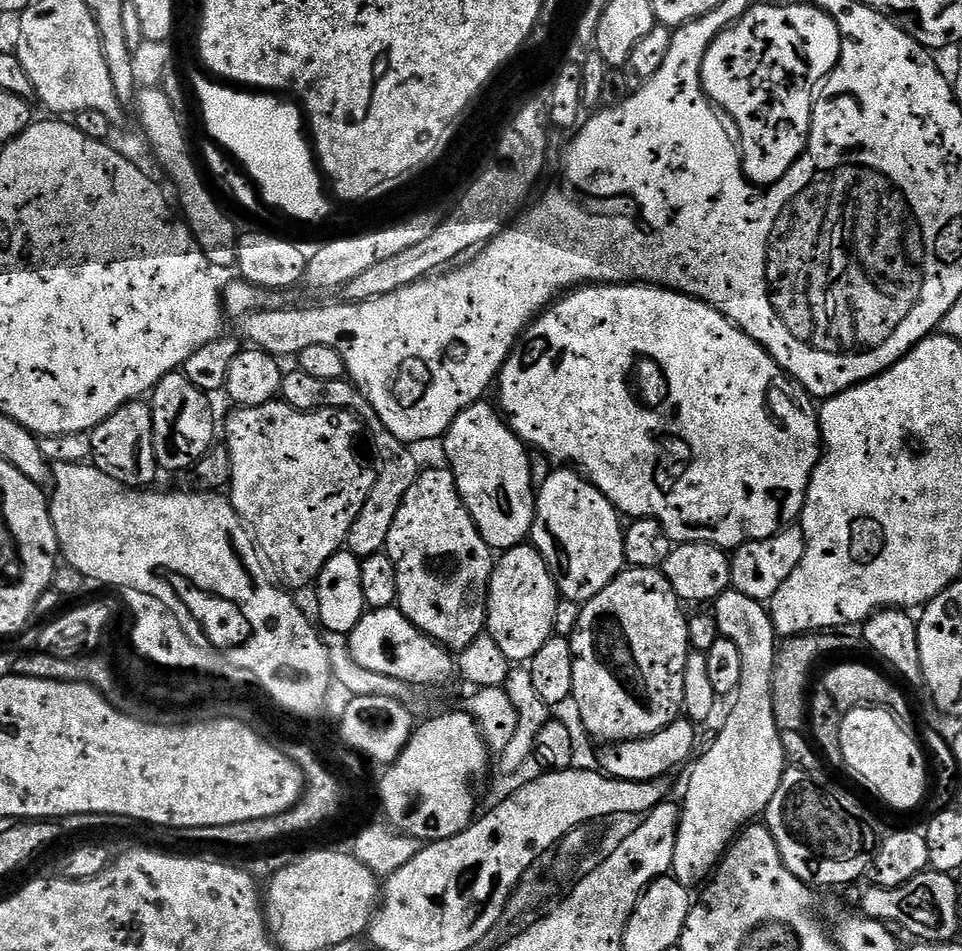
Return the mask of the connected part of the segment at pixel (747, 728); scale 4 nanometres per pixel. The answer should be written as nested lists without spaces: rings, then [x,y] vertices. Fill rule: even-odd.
[[[729,587],[726,591],[719,595],[719,597],[713,601],[712,604],[712,617],[716,623],[717,633],[723,638],[734,643],[734,646],[738,649],[738,654],[741,655],[741,677],[739,678],[739,685],[737,686],[732,702],[734,702],[725,722],[721,728],[718,736],[711,741],[708,751],[701,753],[697,760],[693,763],[693,770],[688,778],[688,786],[686,788],[686,796],[684,798],[684,804],[681,805],[681,816],[679,824],[679,832],[675,838],[675,850],[674,850],[674,862],[672,863],[671,875],[675,877],[680,885],[687,888],[695,888],[694,886],[701,884],[709,877],[709,874],[713,871],[713,868],[717,865],[718,857],[727,849],[728,845],[734,840],[737,834],[741,831],[741,828],[748,823],[751,823],[754,819],[757,819],[760,815],[763,815],[765,809],[768,808],[770,799],[774,796],[778,786],[781,784],[781,779],[784,777],[784,773],[787,769],[787,756],[785,754],[784,747],[782,746],[780,730],[777,723],[774,722],[773,714],[773,694],[772,694],[772,674],[773,666],[776,661],[776,649],[778,647],[778,637],[776,630],[773,626],[771,613],[769,609],[759,600],[748,598],[746,594],[742,594],[740,591],[733,587]]]

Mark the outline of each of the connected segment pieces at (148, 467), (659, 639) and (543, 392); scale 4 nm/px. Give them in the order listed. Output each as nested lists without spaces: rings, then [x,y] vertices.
[[[143,399],[132,400],[126,406],[114,410],[106,422],[102,422],[90,433],[96,467],[127,488],[144,490],[155,485],[152,483],[156,480],[158,465],[154,454],[153,430],[152,410]]]
[[[625,567],[619,576],[615,576],[605,588],[600,591],[593,600],[587,601],[581,607],[580,617],[576,623],[576,629],[572,631],[570,643],[572,645],[572,661],[574,662],[574,686],[570,697],[571,703],[576,703],[580,711],[580,720],[584,728],[592,736],[604,740],[600,742],[619,742],[621,740],[641,740],[644,736],[652,736],[658,730],[667,728],[681,715],[684,699],[682,698],[682,682],[686,670],[686,658],[690,651],[688,643],[689,617],[684,616],[682,601],[674,594],[668,579],[664,577],[663,571],[655,568],[633,568]]]
[[[643,282],[635,284],[585,284],[567,294],[561,295],[559,300],[545,308],[524,329],[520,340],[514,346],[514,350],[509,354],[508,361],[502,366],[498,377],[499,388],[499,411],[502,413],[508,427],[512,429],[513,434],[524,441],[529,449],[536,449],[548,456],[553,462],[559,462],[561,465],[571,466],[573,469],[579,470],[616,507],[616,511],[625,517],[657,520],[666,530],[668,537],[676,544],[713,544],[725,550],[735,550],[741,544],[750,543],[751,540],[765,540],[771,536],[777,536],[784,528],[795,525],[799,521],[800,513],[804,511],[804,499],[808,497],[808,483],[812,480],[812,472],[816,469],[816,465],[820,463],[822,441],[820,438],[818,408],[814,403],[813,397],[808,395],[808,391],[800,384],[793,382],[788,373],[780,369],[778,362],[774,362],[774,358],[770,358],[770,354],[762,345],[754,342],[754,338],[747,336],[738,325],[730,322],[730,318],[726,318],[718,310],[714,310],[706,301],[676,292],[672,288],[659,288],[656,284]]]

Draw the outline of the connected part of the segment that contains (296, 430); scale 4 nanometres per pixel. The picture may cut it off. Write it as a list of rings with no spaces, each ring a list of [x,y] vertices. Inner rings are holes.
[[[273,402],[253,408],[237,407],[235,411],[222,424],[232,467],[230,499],[234,510],[248,525],[271,571],[289,589],[297,590],[307,584],[309,587],[318,579],[329,558],[347,545],[350,526],[354,526],[376,481],[377,469],[367,468],[356,453],[356,435],[362,432],[362,425],[358,417],[345,408],[300,412],[283,402]]]

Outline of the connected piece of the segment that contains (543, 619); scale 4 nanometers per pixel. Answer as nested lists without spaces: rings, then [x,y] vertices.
[[[531,543],[507,549],[501,556],[504,557],[495,561],[492,581],[488,584],[486,632],[494,638],[494,642],[498,642],[509,662],[531,662],[534,654],[546,646],[556,631],[554,614],[562,597],[556,590],[556,583],[542,554]]]

